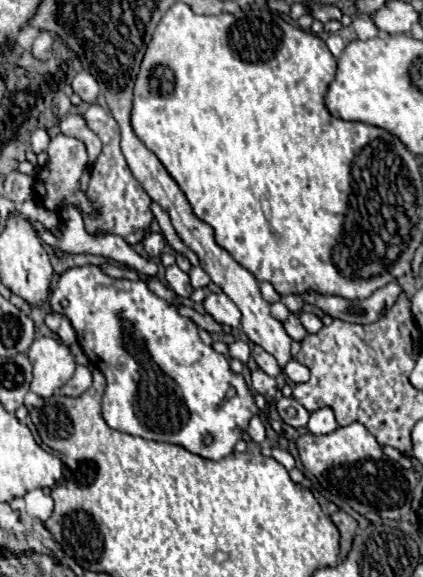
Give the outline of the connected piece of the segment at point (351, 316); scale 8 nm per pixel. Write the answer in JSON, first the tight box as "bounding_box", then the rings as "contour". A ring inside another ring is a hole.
{"bounding_box":[304,281,402,325],"contour":[[[392,281],[392,283],[376,289],[366,299],[350,301],[350,299],[344,299],[338,295],[320,295],[320,293],[308,291],[308,293],[304,293],[304,301],[320,307],[332,319],[364,325],[364,323],[372,323],[372,321],[380,319],[380,315],[384,315],[384,311],[388,307],[392,307],[392,303],[398,299],[400,291],[402,291],[400,285],[396,281]]]}

